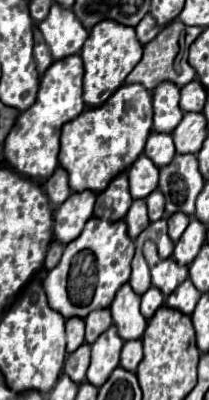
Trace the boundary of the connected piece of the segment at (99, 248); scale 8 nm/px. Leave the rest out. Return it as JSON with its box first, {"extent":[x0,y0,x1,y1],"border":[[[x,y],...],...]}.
{"extent":[44,218,134,318],"border":[[[90,218],[82,234],[64,247],[62,260],[52,268],[44,280],[44,290],[52,310],[64,318],[86,318],[96,308],[108,308],[116,290],[130,278],[130,262],[134,256],[134,242],[128,236],[124,220],[110,222]]]}

